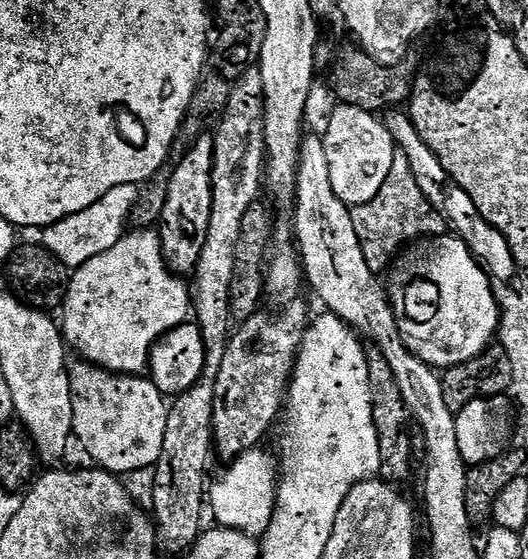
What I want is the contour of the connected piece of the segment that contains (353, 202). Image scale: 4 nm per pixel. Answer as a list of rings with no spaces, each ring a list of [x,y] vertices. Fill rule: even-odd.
[[[338,104],[331,116],[331,127],[323,137],[331,184],[339,199],[350,207],[371,203],[379,195],[379,187],[387,183],[387,175],[391,175],[393,160],[399,152],[389,125],[373,113],[376,112],[364,105]]]

